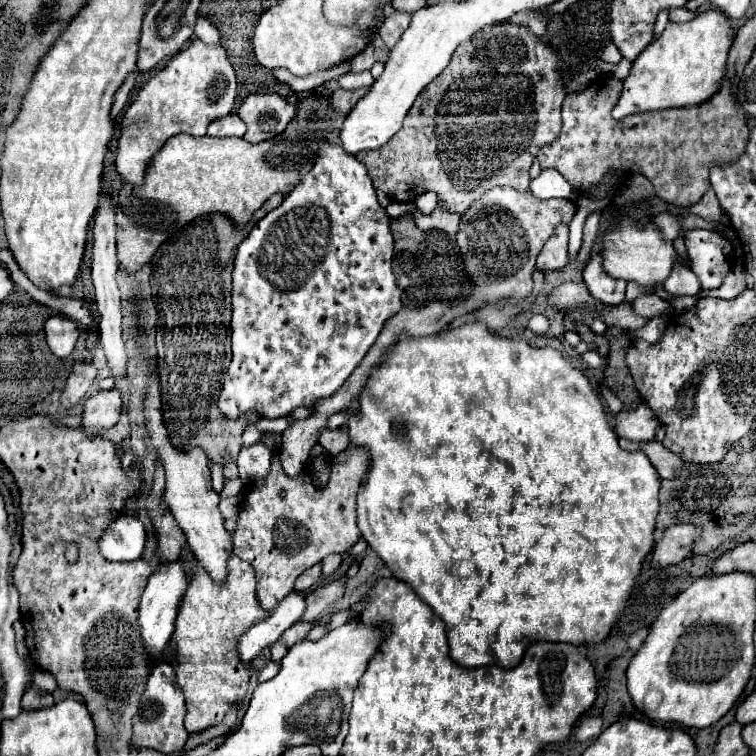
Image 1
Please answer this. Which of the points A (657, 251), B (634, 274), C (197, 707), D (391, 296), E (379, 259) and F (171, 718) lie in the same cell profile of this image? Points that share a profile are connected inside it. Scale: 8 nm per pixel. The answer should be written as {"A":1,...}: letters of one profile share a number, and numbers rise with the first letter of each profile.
{"A":1,"B":1,"C":2,"D":3,"E":3,"F":4}

